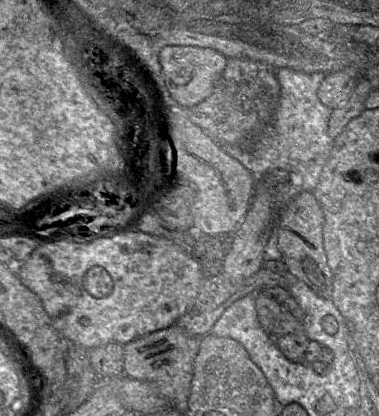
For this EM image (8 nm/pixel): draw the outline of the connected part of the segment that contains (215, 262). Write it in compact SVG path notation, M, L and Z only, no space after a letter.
M233 234L196 236L191 255L198 262L203 277L214 277L223 273L224 260L232 243Z

